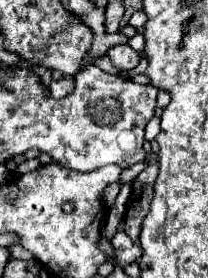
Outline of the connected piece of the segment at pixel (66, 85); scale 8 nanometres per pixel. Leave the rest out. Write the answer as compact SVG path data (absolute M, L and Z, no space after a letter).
M61 78L61 80L51 80L49 92L53 98L65 98L73 90L73 78Z

